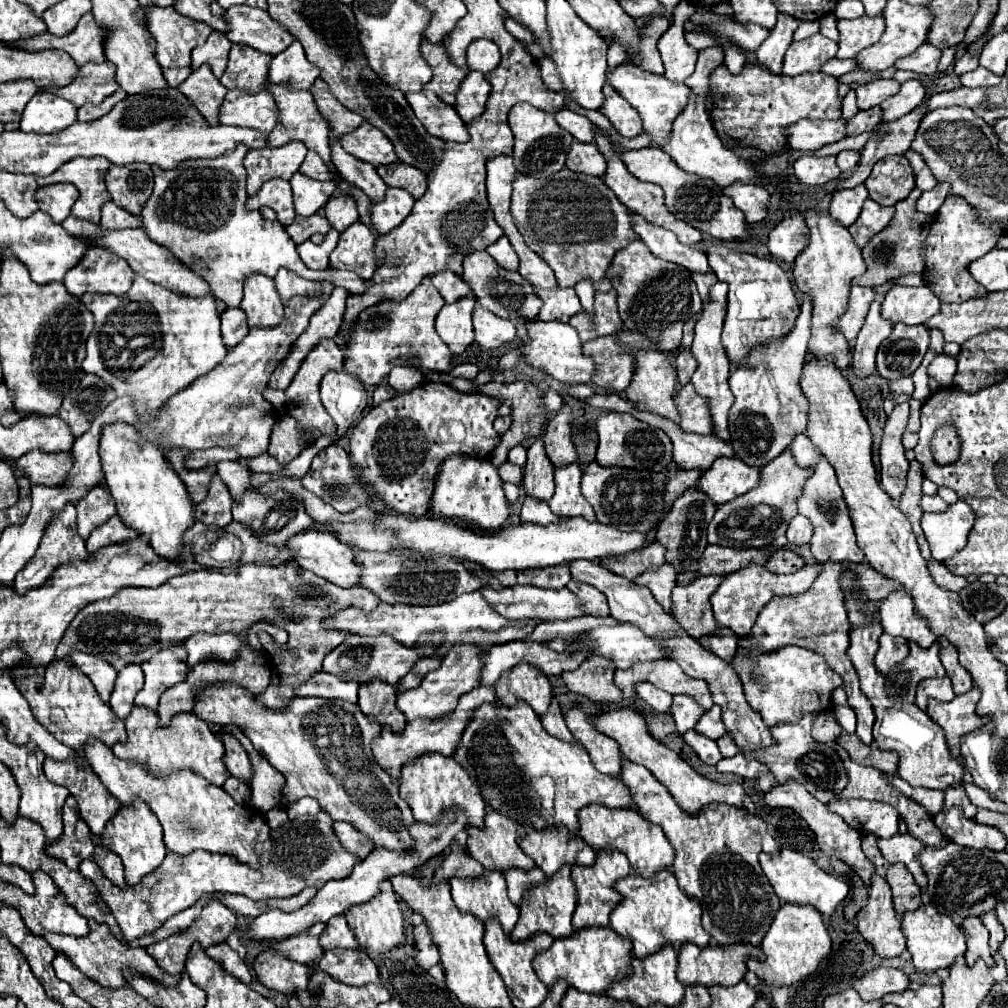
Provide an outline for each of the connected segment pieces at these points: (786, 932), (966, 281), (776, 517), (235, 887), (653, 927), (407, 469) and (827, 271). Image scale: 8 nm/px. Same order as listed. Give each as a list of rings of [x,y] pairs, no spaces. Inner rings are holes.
[[[781,905],[767,935],[761,941],[765,961],[759,965],[759,975],[767,985],[791,985],[813,973],[821,959],[831,951],[831,937],[825,929],[821,913],[811,905]]]
[[[947,195],[945,203],[935,213],[935,221],[931,225],[927,241],[923,243],[923,279],[933,289],[933,293],[945,303],[963,303],[967,299],[987,295],[987,289],[969,275],[967,265],[989,253],[995,247],[997,239],[1003,235],[1003,231],[995,223],[985,227],[975,213],[977,211],[971,209],[971,205],[967,205],[965,199]]]
[[[785,449],[777,459],[761,469],[759,485],[737,499],[719,505],[713,521],[709,523],[709,543],[719,543],[733,549],[769,547],[779,535],[785,535],[787,521],[797,515],[797,499],[803,493],[803,481],[811,477],[811,469],[801,469],[791,453]]]
[[[321,811],[319,817],[297,817],[273,829],[267,841],[255,843],[255,853],[259,853],[259,869],[251,869],[249,865],[235,861],[235,857],[219,853],[193,851],[191,855],[179,855],[169,851],[163,859],[163,865],[159,865],[155,873],[143,877],[143,881],[135,885],[135,889],[119,889],[117,885],[113,885],[103,875],[99,865],[95,865],[95,861],[91,859],[81,861],[79,871],[97,885],[101,897],[119,921],[125,939],[131,941],[159,929],[165,919],[183,909],[189,909],[195,901],[199,901],[199,897],[207,897],[213,893],[245,895],[257,901],[271,897],[293,897],[305,887],[321,889],[331,879],[349,877],[359,857],[343,849],[331,825],[333,819],[327,817],[325,811]]]
[[[667,869],[655,873],[653,877],[627,875],[615,883],[615,891],[621,893],[621,903],[613,909],[609,925],[615,933],[627,937],[633,943],[633,953],[643,959],[651,953],[657,953],[663,945],[681,947],[691,941],[697,947],[709,945],[709,935],[701,927],[701,907],[695,897],[689,897],[677,887],[675,875]]]
[[[425,381],[409,393],[397,393],[393,399],[383,401],[361,419],[351,435],[351,459],[361,471],[365,481],[371,481],[377,495],[401,515],[423,517],[431,507],[431,495],[435,489],[435,477],[441,463],[455,453],[491,459],[495,445],[499,445],[499,433],[493,429],[499,401],[483,393],[459,393],[445,383]]]
[[[809,211],[805,215],[809,227],[809,247],[795,259],[793,263],[793,283],[801,293],[807,293],[813,303],[813,319],[811,319],[811,339],[809,353],[815,357],[835,357],[835,365],[839,369],[847,369],[851,365],[851,347],[843,333],[833,325],[847,311],[849,287],[851,281],[865,273],[865,261],[861,257],[859,245],[855,245],[849,231],[833,221],[829,215],[819,215],[817,211]]]

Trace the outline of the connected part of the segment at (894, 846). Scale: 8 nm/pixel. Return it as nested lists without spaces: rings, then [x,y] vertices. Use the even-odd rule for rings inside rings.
[[[895,833],[889,839],[879,839],[879,849],[885,859],[899,859],[907,865],[907,869],[913,873],[915,881],[921,885],[921,889],[927,887],[927,875],[923,873],[923,867],[919,865],[917,855],[925,849],[925,845],[911,837],[909,833]]]

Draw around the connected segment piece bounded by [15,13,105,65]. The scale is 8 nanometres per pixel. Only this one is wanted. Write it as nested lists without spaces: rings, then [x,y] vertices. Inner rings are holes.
[[[93,13],[81,17],[77,29],[65,37],[57,37],[53,33],[43,33],[31,37],[27,41],[19,41],[15,47],[25,51],[39,51],[39,49],[59,49],[69,53],[77,65],[85,65],[89,61],[103,63],[103,29],[93,19]]]

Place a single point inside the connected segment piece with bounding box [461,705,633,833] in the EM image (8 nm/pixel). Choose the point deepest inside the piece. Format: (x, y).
(537, 780)

